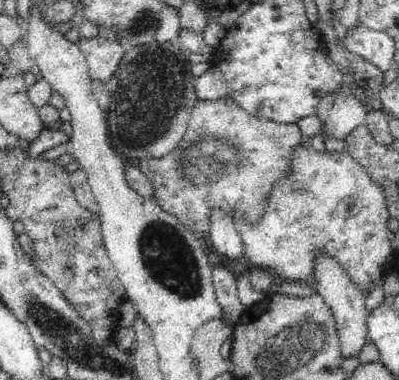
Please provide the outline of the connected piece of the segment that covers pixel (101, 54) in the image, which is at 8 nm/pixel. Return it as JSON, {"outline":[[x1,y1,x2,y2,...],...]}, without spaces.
{"outline":[[112,35,108,37,81,38,78,41,89,66,91,80,107,81,118,68,119,60,126,51]]}

